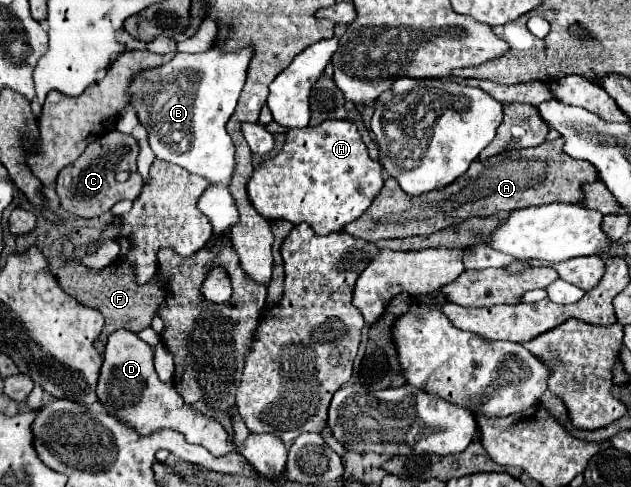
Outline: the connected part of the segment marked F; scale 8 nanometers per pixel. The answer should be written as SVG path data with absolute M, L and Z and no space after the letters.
M60 257L48 259L50 267L60 283L60 287L68 293L68 295L76 295L80 303L98 309L104 319L106 325L102 329L102 333L98 335L98 339L94 341L94 347L104 353L104 345L110 333L114 333L116 329L128 329L132 333L140 333L142 329L150 327L152 317L156 315L156 305L160 305L160 301L164 301L164 291L160 289L160 285L156 285L156 279L152 279L152 283L148 285L136 285L134 277L132 277L132 267L124 261L116 261L116 267L104 267L102 271L92 271L84 265L78 263L62 263Z

